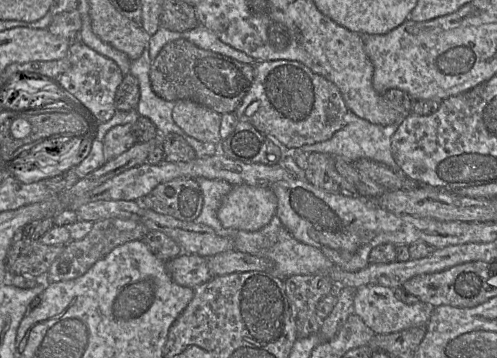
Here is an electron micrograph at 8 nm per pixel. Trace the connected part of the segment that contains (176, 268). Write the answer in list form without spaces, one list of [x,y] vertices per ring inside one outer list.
[[[181,253],[166,262],[166,269],[176,284],[189,288],[196,288],[213,277],[207,258],[199,255]]]

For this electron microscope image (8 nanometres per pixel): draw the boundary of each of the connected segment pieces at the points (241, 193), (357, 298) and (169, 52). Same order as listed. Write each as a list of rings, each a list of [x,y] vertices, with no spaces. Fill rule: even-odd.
[[[239,185],[233,186],[225,196],[217,217],[225,228],[254,232],[268,225],[276,215],[276,210],[277,197],[271,188]]]
[[[379,285],[362,286],[354,295],[354,314],[375,334],[427,326],[434,308],[421,301],[407,305],[397,298],[394,289]]]
[[[178,39],[163,46],[151,62],[151,88],[160,98],[176,102],[191,100],[220,115],[234,113],[247,94],[253,79],[255,65],[246,64],[222,54],[203,50],[191,42]]]

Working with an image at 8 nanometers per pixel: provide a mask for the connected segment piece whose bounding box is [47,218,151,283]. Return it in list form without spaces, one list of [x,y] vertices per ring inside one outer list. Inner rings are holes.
[[[110,218],[93,223],[91,231],[81,240],[71,240],[52,263],[47,272],[47,281],[60,282],[84,275],[98,260],[114,248],[129,241],[142,240],[149,230],[142,222],[132,219]]]

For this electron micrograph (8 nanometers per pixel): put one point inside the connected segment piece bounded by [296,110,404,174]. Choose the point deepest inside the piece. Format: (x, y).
(358, 139)

